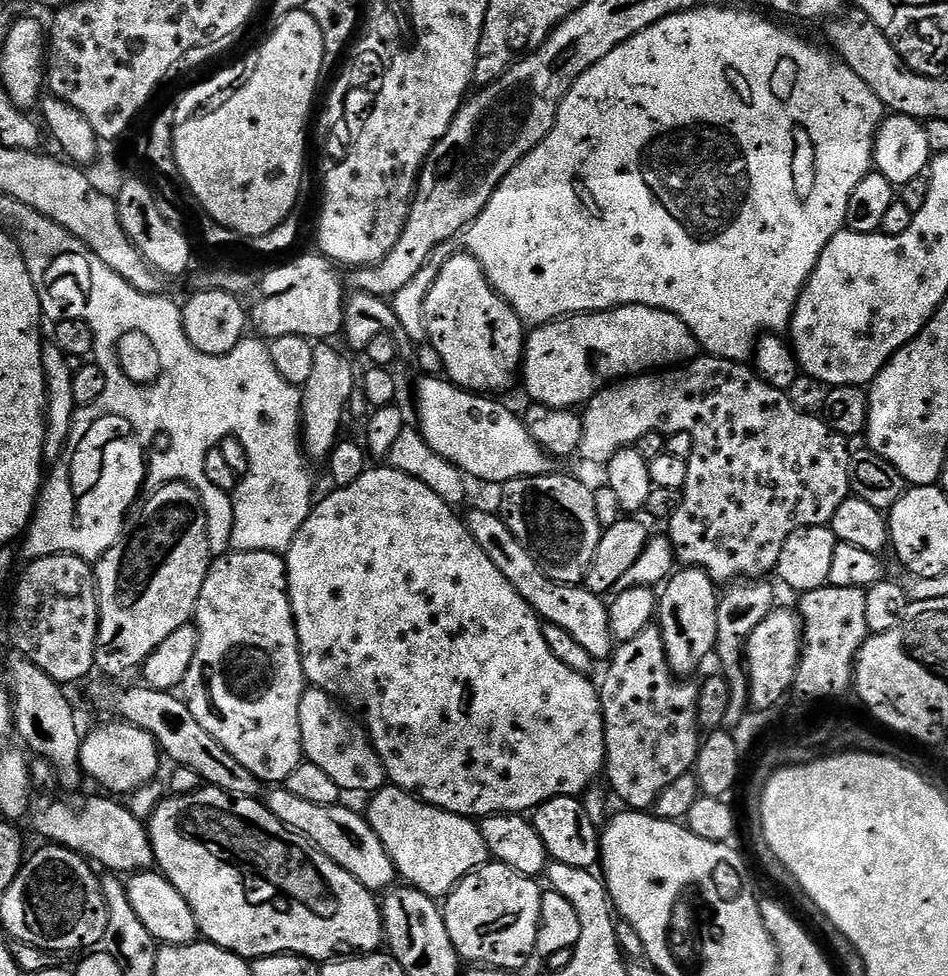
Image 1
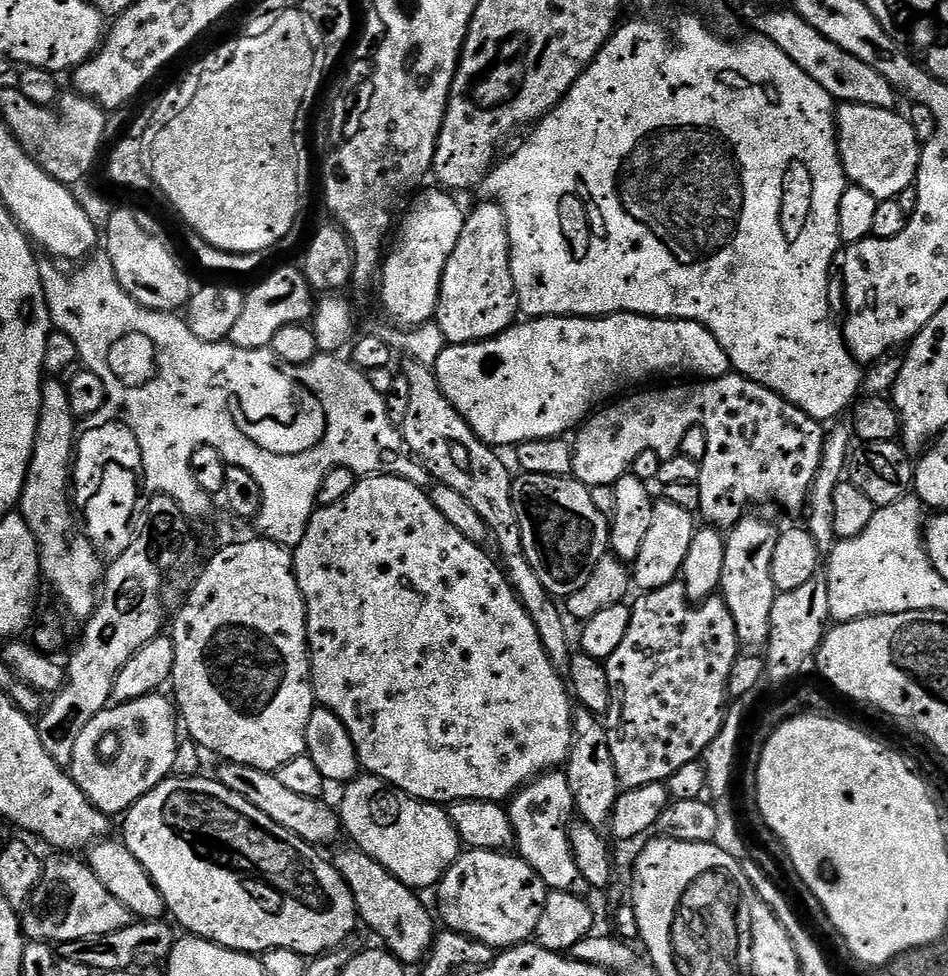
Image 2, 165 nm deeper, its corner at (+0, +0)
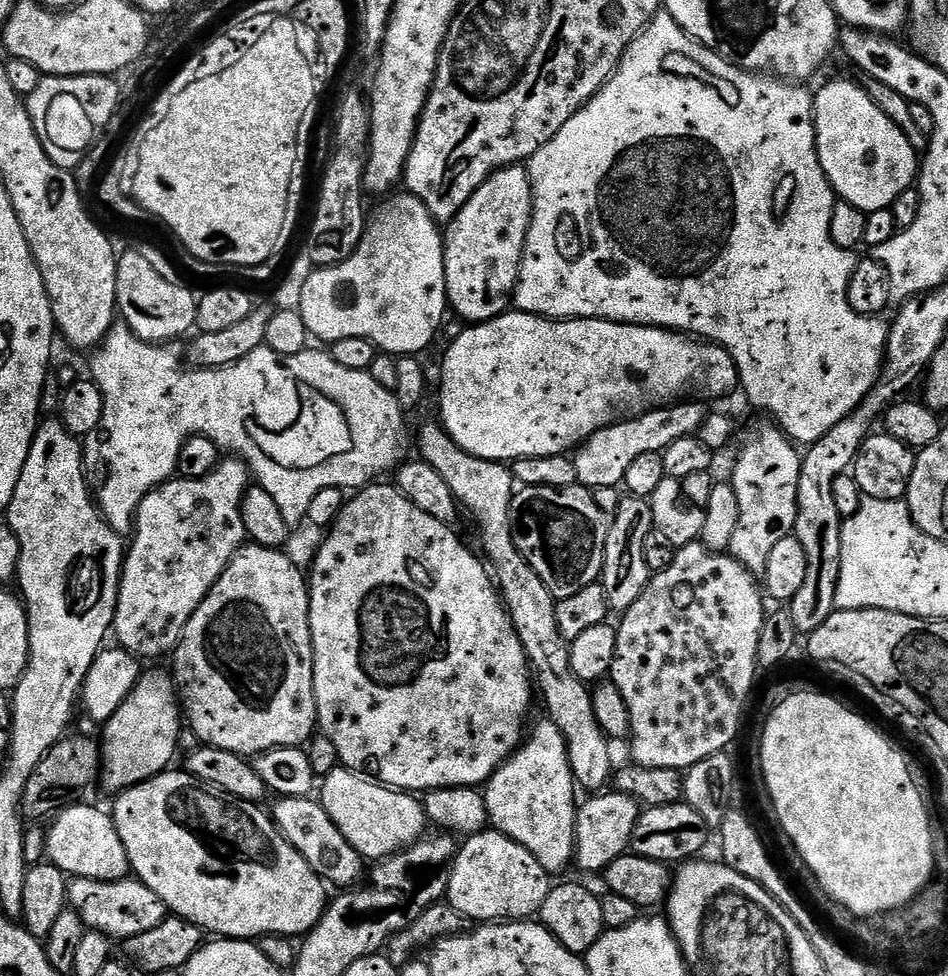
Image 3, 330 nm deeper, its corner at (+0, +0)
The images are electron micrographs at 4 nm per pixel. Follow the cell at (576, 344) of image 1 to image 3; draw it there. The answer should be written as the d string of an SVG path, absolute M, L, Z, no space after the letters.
M509 310L503 316L496 316L493 320L487 320L484 324L473 324L465 327L465 332L460 332L452 340L452 345L444 352L444 365L440 368L440 416L439 423L444 425L444 429L450 434L450 438L454 438L454 442L458 442L458 446L462 446L462 450L466 450L470 454L474 454L478 458L486 458L487 460L498 460L501 462L511 462L513 460L521 460L522 458L546 458L547 456L562 456L571 453L573 450L579 449L584 441L591 438L595 432L603 428L609 428L610 425L616 424L619 420L630 420L634 416L641 416L646 412L653 412L655 408L666 408L677 402L683 401L699 401L709 402L708 400L716 400L719 396L724 396L727 392L737 391L740 375L736 369L734 358L730 358L728 351L718 344L711 343L707 340L693 338L682 332L674 332L671 328L648 328L644 324L615 324L613 320L581 320L579 318L569 318L566 320L558 320L546 316L535 316L529 312L519 310Z

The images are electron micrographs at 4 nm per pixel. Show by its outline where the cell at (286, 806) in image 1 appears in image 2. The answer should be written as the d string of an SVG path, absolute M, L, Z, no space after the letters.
M224 762L219 765L221 768L214 772L215 779L219 780L226 790L234 790L234 794L246 798L250 806L258 806L266 818L274 818L278 826L298 834L307 844L313 846L325 846L332 844L336 840L336 835L341 835L342 825L335 807L324 804L323 799L302 798L302 794L294 794L291 790L286 790L282 782L271 772L263 772L254 766L242 766L238 762Z

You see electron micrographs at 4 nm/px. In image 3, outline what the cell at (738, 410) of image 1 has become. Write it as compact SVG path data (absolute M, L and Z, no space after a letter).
M683 401L666 408L655 408L653 412L634 416L630 420L619 420L618 423L610 425L609 428L598 430L590 439L584 441L575 453L576 484L589 490L593 488L620 488L623 485L627 467L634 462L635 458L648 453L661 453L672 444L674 438L695 435L707 413L705 405L699 401Z

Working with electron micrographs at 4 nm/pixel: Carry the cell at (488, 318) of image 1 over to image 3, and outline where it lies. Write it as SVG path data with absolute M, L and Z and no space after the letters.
M524 166L499 168L486 178L478 190L458 210L458 214L447 221L443 233L445 254L445 289L448 292L448 308L457 312L469 325L484 324L496 316L509 311L514 300L516 283L520 277L520 263L524 260L524 243L528 227L532 224L532 179Z

